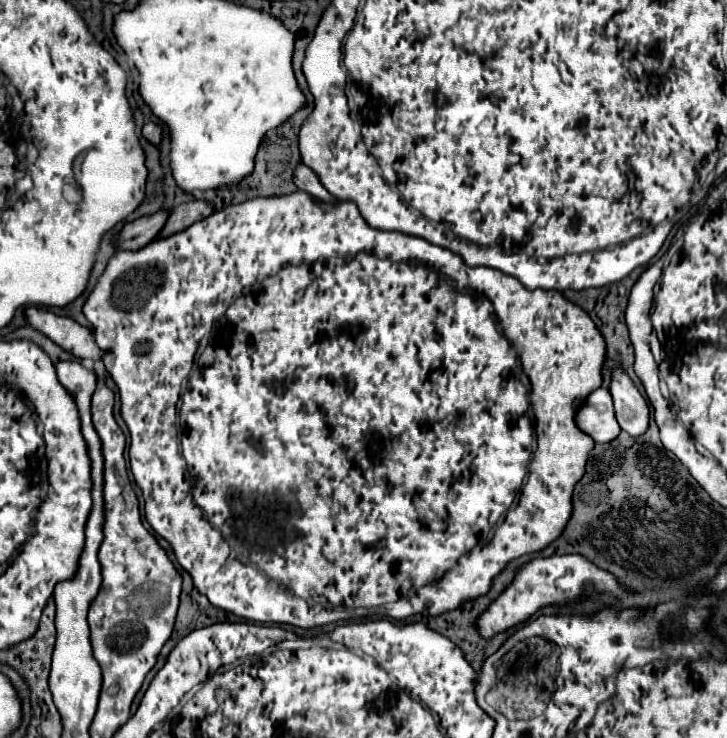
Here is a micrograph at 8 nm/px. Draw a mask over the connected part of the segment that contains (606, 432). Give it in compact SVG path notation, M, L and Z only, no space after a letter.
M606 388L594 390L576 414L576 424L596 442L610 442L620 434L620 426L614 418L612 396Z

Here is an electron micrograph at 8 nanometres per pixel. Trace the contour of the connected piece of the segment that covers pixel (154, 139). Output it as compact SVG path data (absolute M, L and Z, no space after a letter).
M148 122L148 124L142 126L142 136L144 136L150 144L158 146L158 144L160 144L160 138L162 138L162 130L160 130L160 126Z

